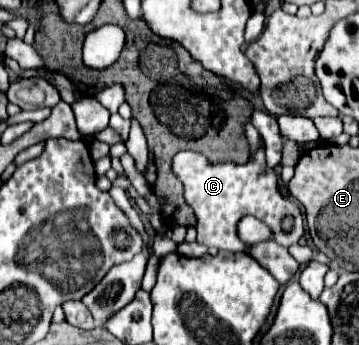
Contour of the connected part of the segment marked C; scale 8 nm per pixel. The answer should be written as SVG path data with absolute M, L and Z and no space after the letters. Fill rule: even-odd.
M258 150L256 156L248 164L210 164L202 154L198 152L178 152L172 160L172 170L174 174L182 180L184 184L184 198L194 210L198 218L198 242L206 246L216 246L220 250L234 250L242 252L246 248L244 242L236 236L236 220L242 214L252 214L266 222L274 230L274 240L282 246L296 244L304 234L304 216L292 198L284 196L284 186L280 182L280 176L272 172L264 172L266 162L264 162L264 150ZM262 198L262 200L260 200ZM230 206L234 206L234 216ZM284 218L292 218L292 228L286 232L282 228Z

